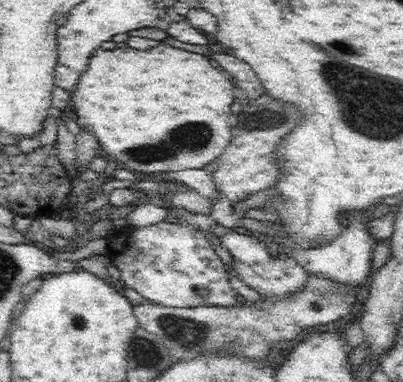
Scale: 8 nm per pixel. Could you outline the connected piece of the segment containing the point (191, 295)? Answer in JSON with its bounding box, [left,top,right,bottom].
[108,220,237,308]

